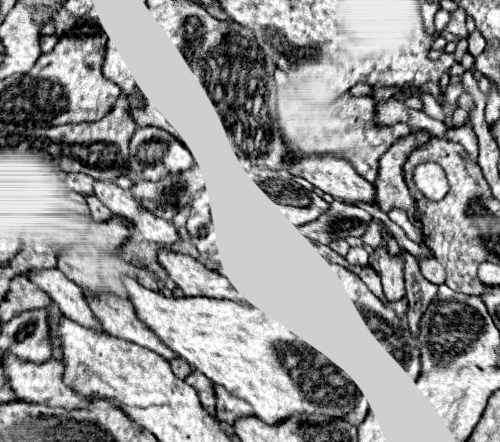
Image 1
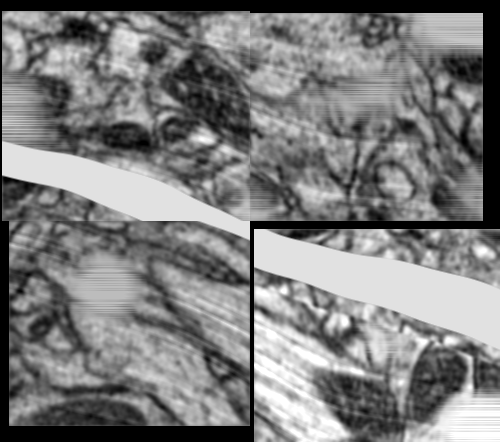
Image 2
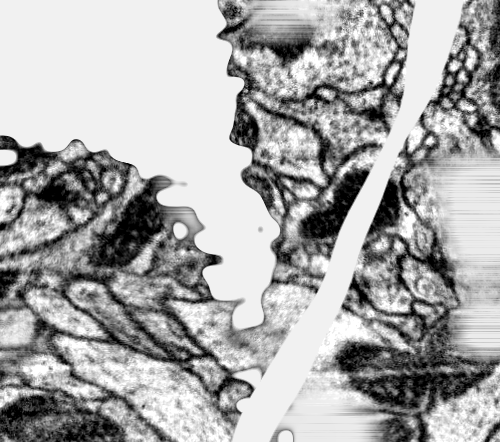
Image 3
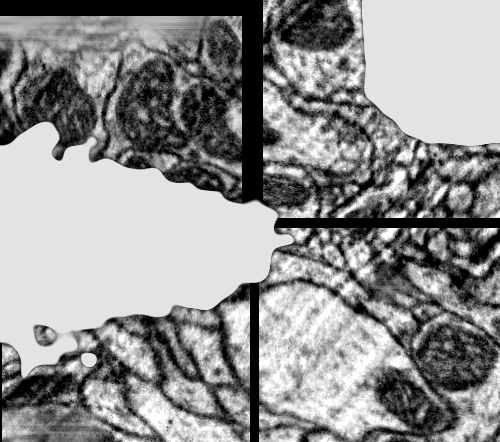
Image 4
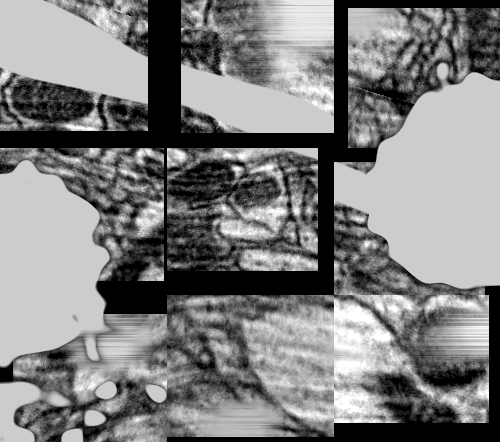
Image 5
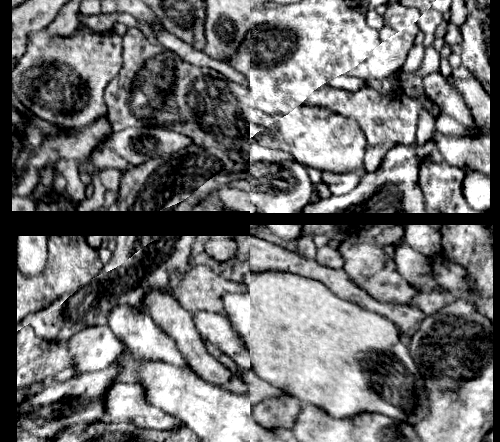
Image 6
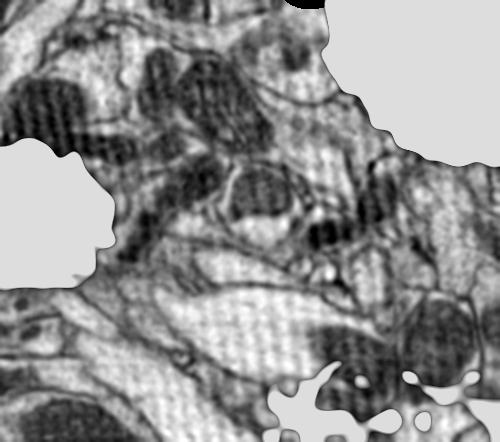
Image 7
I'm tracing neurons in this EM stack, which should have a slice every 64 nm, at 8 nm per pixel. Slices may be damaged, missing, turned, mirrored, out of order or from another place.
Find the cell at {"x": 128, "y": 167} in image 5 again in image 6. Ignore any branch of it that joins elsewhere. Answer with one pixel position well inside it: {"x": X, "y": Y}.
{"x": 105, "y": 158}

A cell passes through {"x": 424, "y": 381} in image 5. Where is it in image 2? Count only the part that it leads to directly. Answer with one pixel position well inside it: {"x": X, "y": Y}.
{"x": 301, "y": 391}

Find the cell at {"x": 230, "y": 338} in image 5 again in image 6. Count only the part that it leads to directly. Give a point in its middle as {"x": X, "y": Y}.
{"x": 217, "y": 329}

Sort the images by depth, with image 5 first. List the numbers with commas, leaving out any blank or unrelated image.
5, 4, 6, 3, 7, 1, 2

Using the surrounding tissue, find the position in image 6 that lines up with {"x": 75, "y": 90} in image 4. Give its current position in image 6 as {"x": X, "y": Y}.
{"x": 76, "y": 74}

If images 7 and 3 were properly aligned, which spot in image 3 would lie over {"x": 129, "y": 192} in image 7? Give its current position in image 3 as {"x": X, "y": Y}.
{"x": 125, "y": 176}

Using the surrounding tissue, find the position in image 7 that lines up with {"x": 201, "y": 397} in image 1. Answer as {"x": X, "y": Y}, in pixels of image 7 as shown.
{"x": 198, "y": 384}

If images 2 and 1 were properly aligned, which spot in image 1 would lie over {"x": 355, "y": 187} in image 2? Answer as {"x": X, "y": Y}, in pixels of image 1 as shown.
{"x": 383, "y": 183}

